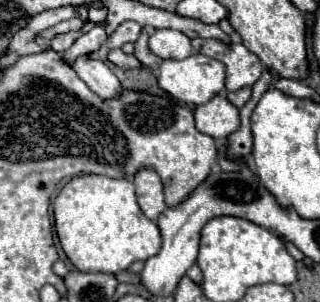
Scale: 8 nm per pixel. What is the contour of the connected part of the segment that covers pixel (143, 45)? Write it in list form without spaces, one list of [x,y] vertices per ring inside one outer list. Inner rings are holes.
[[[142,29],[142,35],[136,41],[136,49],[134,49],[134,57],[140,61],[142,67],[146,69],[156,69],[158,65],[158,57],[148,49],[148,31]]]

